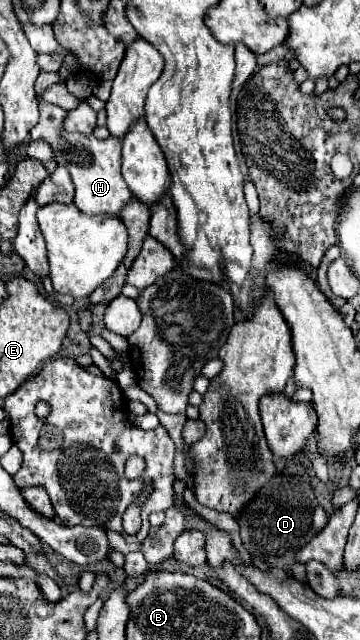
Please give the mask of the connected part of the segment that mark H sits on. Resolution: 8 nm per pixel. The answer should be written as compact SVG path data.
M39 105L39 121L31 129L31 139L47 139L55 147L55 159L65 165L75 183L75 205L87 215L119 215L119 211L131 201L131 191L121 175L121 141L115 137L99 141L97 137L85 137L79 133L65 133L61 129L65 109L57 105Z

